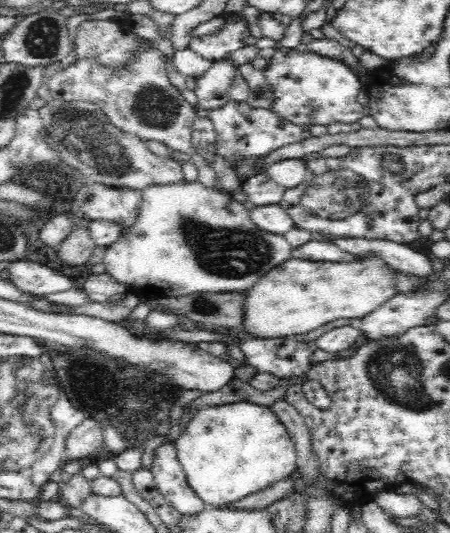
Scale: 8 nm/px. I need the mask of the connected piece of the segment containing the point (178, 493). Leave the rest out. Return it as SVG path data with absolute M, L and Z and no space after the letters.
M166 441L155 449L149 469L162 496L181 515L198 514L206 508L203 500L198 498L188 484L182 465L177 459L174 443Z

